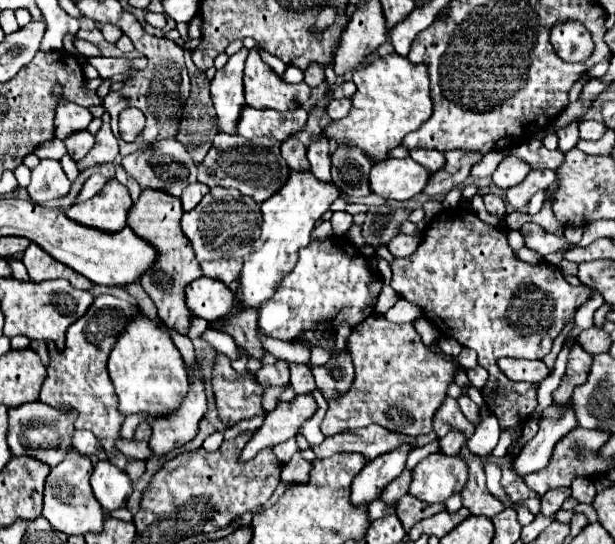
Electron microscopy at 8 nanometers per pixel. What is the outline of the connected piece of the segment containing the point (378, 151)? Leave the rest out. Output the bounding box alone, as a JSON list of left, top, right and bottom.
[322,53,432,163]

